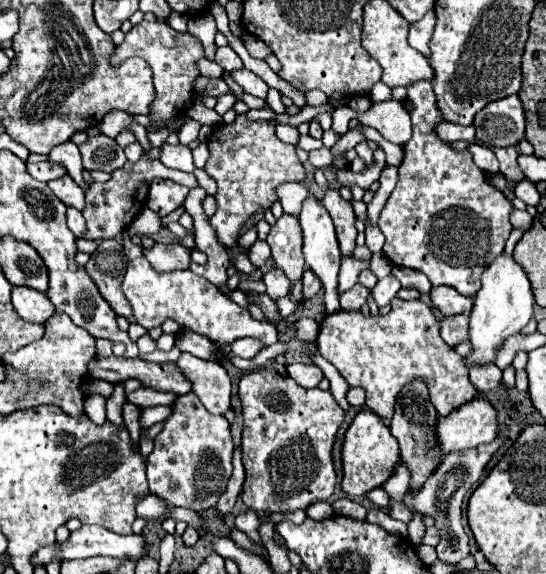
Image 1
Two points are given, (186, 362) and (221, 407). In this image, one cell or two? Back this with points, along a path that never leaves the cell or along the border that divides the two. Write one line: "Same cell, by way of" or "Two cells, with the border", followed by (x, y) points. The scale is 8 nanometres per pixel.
Same cell, by way of (221, 402)

